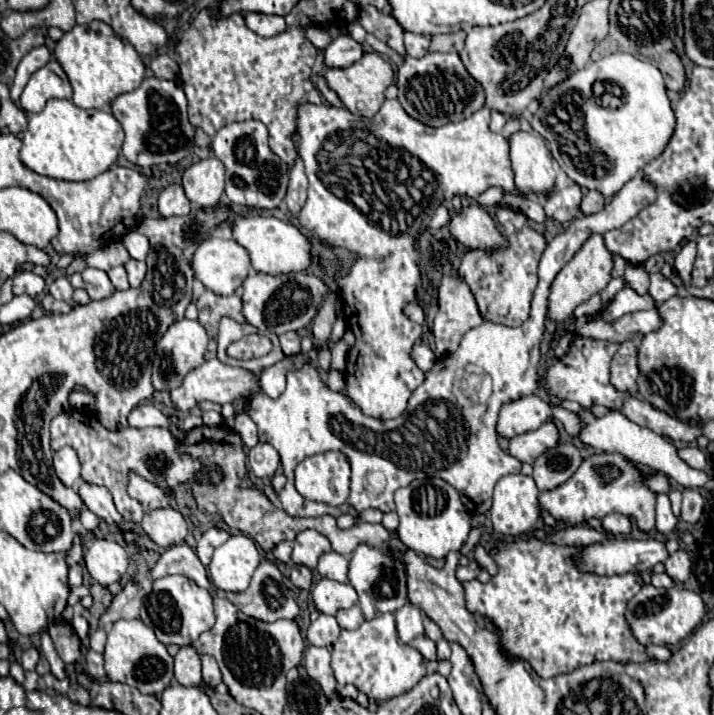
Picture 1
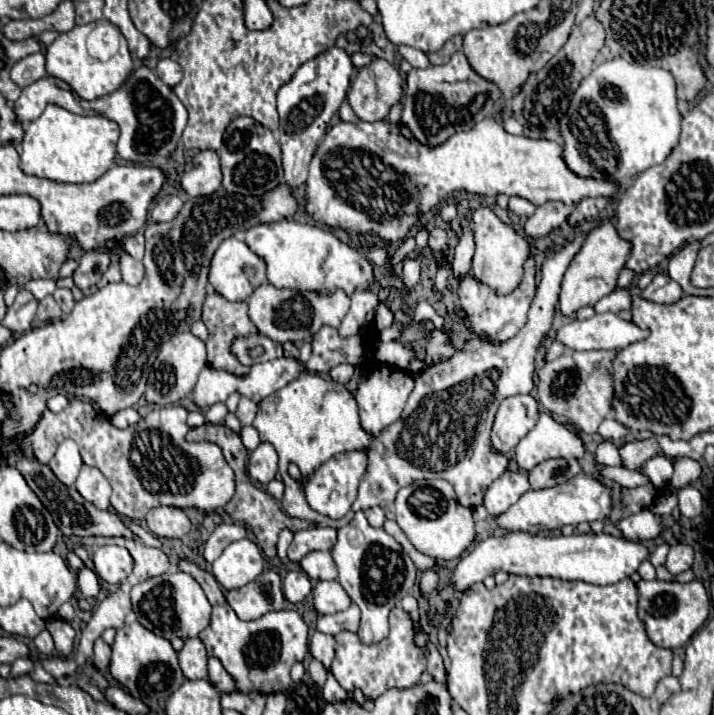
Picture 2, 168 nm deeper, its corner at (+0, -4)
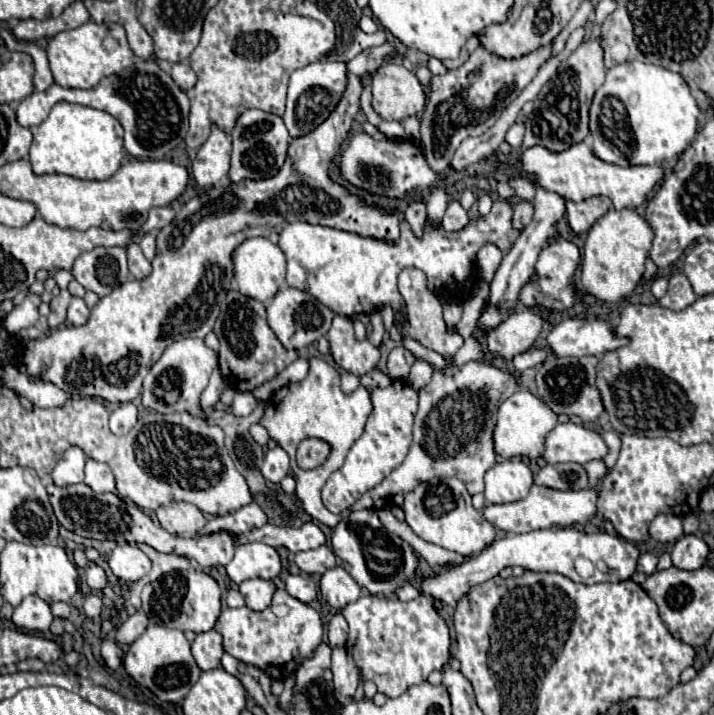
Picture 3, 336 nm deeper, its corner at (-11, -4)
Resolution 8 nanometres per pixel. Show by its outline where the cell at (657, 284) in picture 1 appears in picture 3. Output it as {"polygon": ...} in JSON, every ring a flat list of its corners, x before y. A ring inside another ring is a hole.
{"polygon":[[673,274,669,278,669,290,659,300,659,304,669,310,683,310,689,304,693,304,695,300,697,300,697,296,695,296,689,280,685,278,685,274]]}

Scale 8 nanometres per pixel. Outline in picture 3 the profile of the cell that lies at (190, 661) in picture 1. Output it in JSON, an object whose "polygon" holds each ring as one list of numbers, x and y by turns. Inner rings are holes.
{"polygon":[[217,630,203,632,193,640,191,650,193,650,193,658,201,670,217,668,221,664,221,656,223,656,223,638]]}

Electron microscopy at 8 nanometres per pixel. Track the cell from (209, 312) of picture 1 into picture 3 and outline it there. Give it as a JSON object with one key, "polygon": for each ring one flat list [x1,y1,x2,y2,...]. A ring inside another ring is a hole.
{"polygon":[[235,290,227,292,213,332,221,342,219,348,221,374,225,382,239,392,251,392,253,388,271,380,281,368,289,364,287,350,281,346,281,342,277,340,277,336,273,334,265,320,265,306,253,298,243,296,241,292]]}

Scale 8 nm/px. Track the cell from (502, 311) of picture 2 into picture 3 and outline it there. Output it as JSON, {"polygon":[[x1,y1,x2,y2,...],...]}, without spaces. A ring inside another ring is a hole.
{"polygon":[[535,310,513,312,505,322,501,322,495,330,487,334,487,350,491,354,501,356,503,360,511,360,517,354,527,352,535,338,539,336,543,320]]}

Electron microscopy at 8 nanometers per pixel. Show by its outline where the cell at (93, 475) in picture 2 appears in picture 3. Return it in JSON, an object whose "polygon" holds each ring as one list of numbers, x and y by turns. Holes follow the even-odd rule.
{"polygon":[[87,460,85,464,85,484,91,486,95,492,115,492,115,478,107,464,97,460]]}

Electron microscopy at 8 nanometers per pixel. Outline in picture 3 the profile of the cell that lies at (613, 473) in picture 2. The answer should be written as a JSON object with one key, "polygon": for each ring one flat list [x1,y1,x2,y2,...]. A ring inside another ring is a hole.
{"polygon":[[593,460,593,462,587,462,587,464,585,464,585,470,587,470,589,480,597,480,597,478,601,478,601,476,607,472,607,470,605,470,603,460]]}

